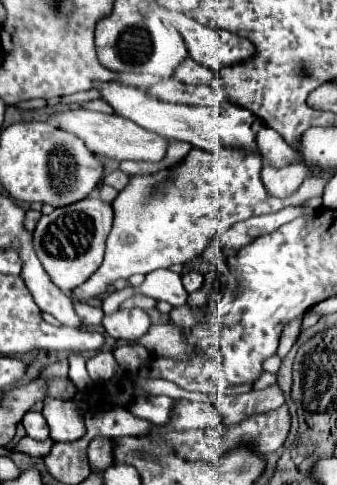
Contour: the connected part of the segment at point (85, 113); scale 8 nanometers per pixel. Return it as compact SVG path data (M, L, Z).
M76 108L76 110L60 110L48 116L50 124L54 124L58 130L70 132L84 140L90 152L96 156L106 156L112 160L162 160L166 154L166 138L158 136L154 132L148 132L134 124L132 120L126 120L116 114L102 114L102 112L90 112L86 108Z

